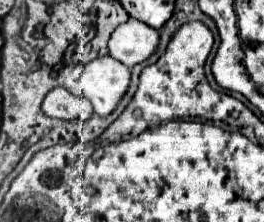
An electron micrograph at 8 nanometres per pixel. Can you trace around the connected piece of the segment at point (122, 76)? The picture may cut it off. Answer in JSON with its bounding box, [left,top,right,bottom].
[62,56,130,116]

